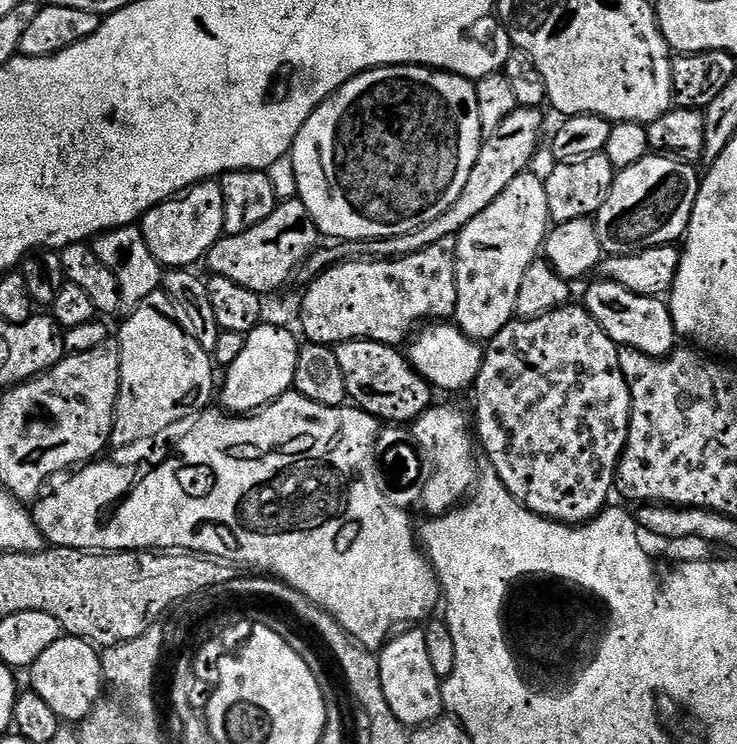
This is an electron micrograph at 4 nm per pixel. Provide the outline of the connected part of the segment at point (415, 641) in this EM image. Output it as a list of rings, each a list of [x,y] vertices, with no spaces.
[[[412,626],[393,635],[384,647],[379,649],[378,659],[386,702],[390,705],[390,710],[394,710],[398,722],[402,722],[405,728],[422,728],[445,715],[442,677],[434,674],[434,665],[431,664],[430,654],[426,651],[426,634],[423,627]]]

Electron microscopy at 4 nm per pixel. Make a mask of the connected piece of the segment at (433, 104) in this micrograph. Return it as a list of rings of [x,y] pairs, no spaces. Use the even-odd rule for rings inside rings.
[[[394,64],[390,68],[372,68],[368,72],[363,72],[361,76],[355,76],[350,82],[346,82],[341,88],[329,96],[327,100],[321,102],[318,107],[312,111],[310,118],[306,118],[306,122],[302,126],[302,130],[298,130],[296,140],[292,143],[292,165],[294,166],[294,174],[298,178],[297,197],[306,206],[306,210],[310,210],[310,214],[314,218],[316,227],[320,229],[325,237],[333,236],[336,242],[351,242],[353,240],[381,240],[382,238],[390,238],[398,234],[406,234],[410,230],[414,230],[418,226],[426,226],[426,222],[434,222],[434,218],[438,218],[438,214],[442,214],[446,210],[450,210],[450,206],[454,206],[454,198],[458,198],[458,194],[462,194],[462,190],[466,186],[466,178],[470,178],[470,170],[474,170],[474,162],[478,158],[478,150],[482,143],[482,133],[480,131],[480,123],[478,122],[478,94],[473,81],[468,80],[465,76],[456,76],[452,72],[442,72],[434,68],[425,68],[419,64]]]

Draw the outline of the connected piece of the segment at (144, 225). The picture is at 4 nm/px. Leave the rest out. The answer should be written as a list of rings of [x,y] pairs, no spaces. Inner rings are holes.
[[[215,179],[194,184],[183,194],[166,200],[144,213],[138,227],[150,246],[150,254],[158,258],[165,269],[191,269],[207,257],[208,251],[224,235],[224,199],[219,183]]]

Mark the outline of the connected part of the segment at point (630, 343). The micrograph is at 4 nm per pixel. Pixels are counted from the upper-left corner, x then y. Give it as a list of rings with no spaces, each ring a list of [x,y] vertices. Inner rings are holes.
[[[597,279],[595,283],[585,290],[583,307],[616,345],[633,348],[647,356],[672,355],[677,347],[678,333],[672,321],[672,309],[663,299],[634,294],[609,280]]]

